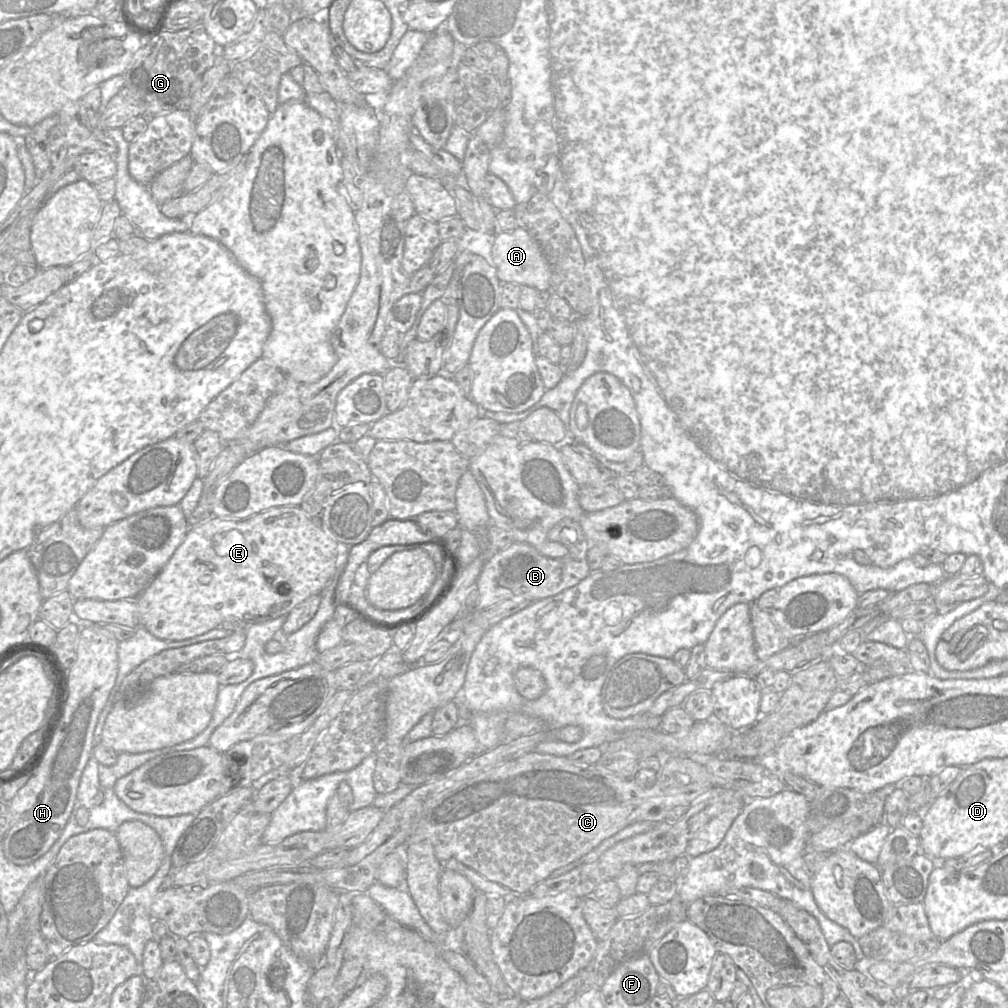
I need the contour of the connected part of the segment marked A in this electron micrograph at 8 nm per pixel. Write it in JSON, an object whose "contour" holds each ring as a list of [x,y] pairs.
{"contour":[[[525,228],[496,232],[492,246],[492,263],[501,282],[531,286],[539,291],[551,290],[550,266],[539,244]]]}

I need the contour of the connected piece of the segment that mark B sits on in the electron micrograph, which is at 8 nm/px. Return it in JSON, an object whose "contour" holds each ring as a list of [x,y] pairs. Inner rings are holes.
{"contour":[[[578,519],[561,520],[549,531],[548,538],[566,545],[569,548],[568,555],[561,558],[547,557],[532,545],[516,541],[505,549],[493,550],[476,582],[479,601],[473,610],[484,610],[514,597],[536,601],[554,596],[575,586],[591,573],[587,561],[590,544]]]}

